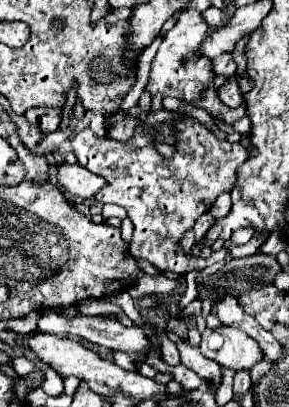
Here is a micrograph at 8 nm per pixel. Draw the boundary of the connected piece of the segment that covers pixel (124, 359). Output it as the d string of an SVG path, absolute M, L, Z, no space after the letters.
M113 350L111 352L111 358L113 358L113 362L117 364L117 366L121 366L121 368L129 368L129 370L133 370L133 356L131 354L127 354L127 352L117 352L117 350Z

